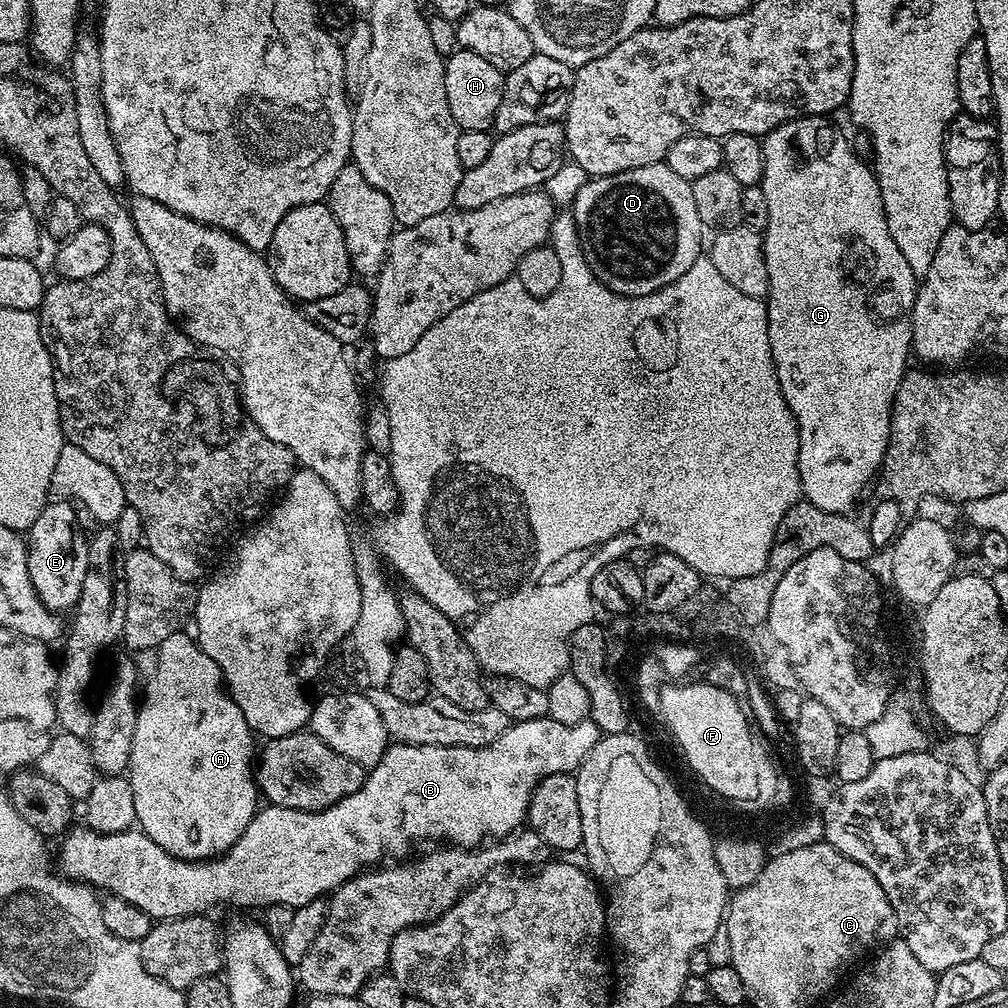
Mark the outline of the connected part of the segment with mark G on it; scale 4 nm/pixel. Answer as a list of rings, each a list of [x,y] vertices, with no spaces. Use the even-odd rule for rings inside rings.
[[[801,116],[799,120],[788,120],[763,137],[764,179],[762,187],[766,194],[768,224],[762,233],[764,257],[768,275],[768,333],[770,354],[774,358],[774,370],[778,374],[778,386],[788,403],[788,411],[794,414],[800,445],[798,446],[798,474],[800,491],[809,504],[818,506],[824,512],[848,514],[853,511],[856,499],[864,492],[867,484],[875,481],[884,456],[888,453],[888,435],[892,425],[892,403],[898,386],[909,367],[912,346],[912,307],[916,301],[918,277],[910,270],[910,262],[902,258],[898,242],[890,238],[890,230],[884,213],[882,190],[876,181],[875,171],[856,157],[848,140],[831,124],[831,119],[822,116]]]

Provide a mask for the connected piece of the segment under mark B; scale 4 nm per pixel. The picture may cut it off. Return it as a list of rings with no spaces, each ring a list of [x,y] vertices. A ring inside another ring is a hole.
[[[543,716],[530,722],[509,723],[506,734],[502,734],[502,738],[498,738],[498,742],[490,742],[490,746],[482,746],[481,748],[414,746],[413,744],[392,742],[389,743],[388,749],[384,751],[379,762],[374,767],[367,769],[362,786],[358,790],[354,790],[354,794],[342,798],[334,806],[323,808],[321,812],[303,812],[293,808],[283,808],[277,804],[261,807],[246,826],[246,830],[242,830],[242,838],[238,838],[238,842],[234,842],[234,846],[230,846],[230,850],[226,850],[220,856],[212,857],[211,860],[177,860],[175,856],[172,856],[166,850],[162,850],[162,846],[158,846],[158,842],[154,842],[145,832],[139,830],[95,832],[87,826],[73,826],[59,841],[59,844],[61,844],[58,868],[69,880],[83,882],[96,890],[105,888],[103,891],[107,895],[121,896],[126,898],[126,902],[134,902],[134,906],[138,906],[138,910],[146,910],[146,914],[156,922],[173,920],[179,916],[204,914],[209,911],[207,908],[212,908],[215,904],[233,904],[236,908],[257,908],[257,910],[268,908],[271,904],[290,906],[292,909],[301,908],[306,906],[306,902],[327,897],[335,892],[338,886],[342,886],[348,881],[350,877],[357,876],[359,872],[379,865],[389,858],[407,857],[411,853],[408,851],[412,848],[412,840],[436,840],[432,842],[443,842],[448,846],[459,846],[472,850],[493,838],[511,836],[525,823],[528,814],[528,803],[532,797],[532,792],[536,789],[537,782],[550,774],[558,774],[559,772],[575,773],[576,769],[580,767],[580,763],[590,754],[590,750],[594,750],[594,746],[600,740],[601,735],[598,726],[590,718],[578,722],[574,726],[562,726],[562,722],[554,722],[548,719],[547,716]]]

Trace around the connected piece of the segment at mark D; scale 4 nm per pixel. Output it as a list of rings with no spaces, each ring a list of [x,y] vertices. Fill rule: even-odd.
[[[666,162],[651,164],[650,166],[638,166],[637,168],[631,168],[625,172],[610,174],[609,176],[593,176],[585,179],[585,181],[585,184],[577,190],[576,197],[572,200],[572,216],[576,219],[576,232],[580,235],[579,251],[586,258],[590,270],[594,270],[596,277],[607,288],[623,296],[649,296],[674,282],[678,282],[678,278],[682,278],[682,274],[686,274],[686,270],[697,267],[699,260],[696,259],[702,256],[702,249],[706,244],[706,236],[704,240],[706,229],[698,218],[698,209],[694,207],[694,194],[692,193],[691,183],[678,178],[678,174],[674,174],[674,170],[670,170],[670,166]]]

